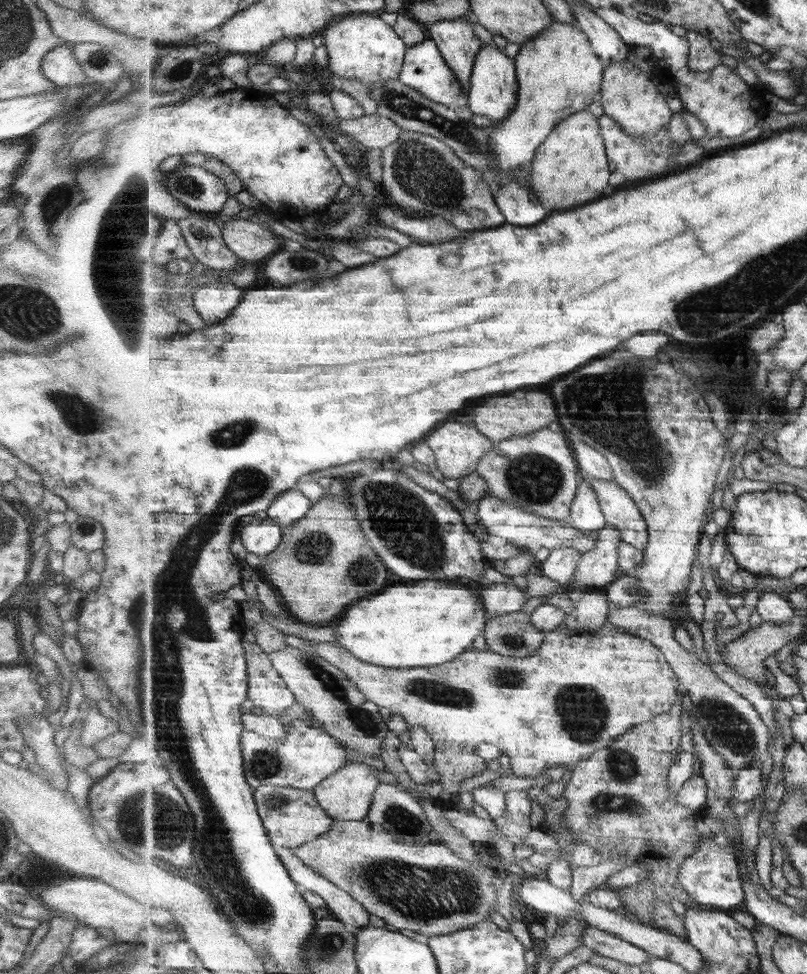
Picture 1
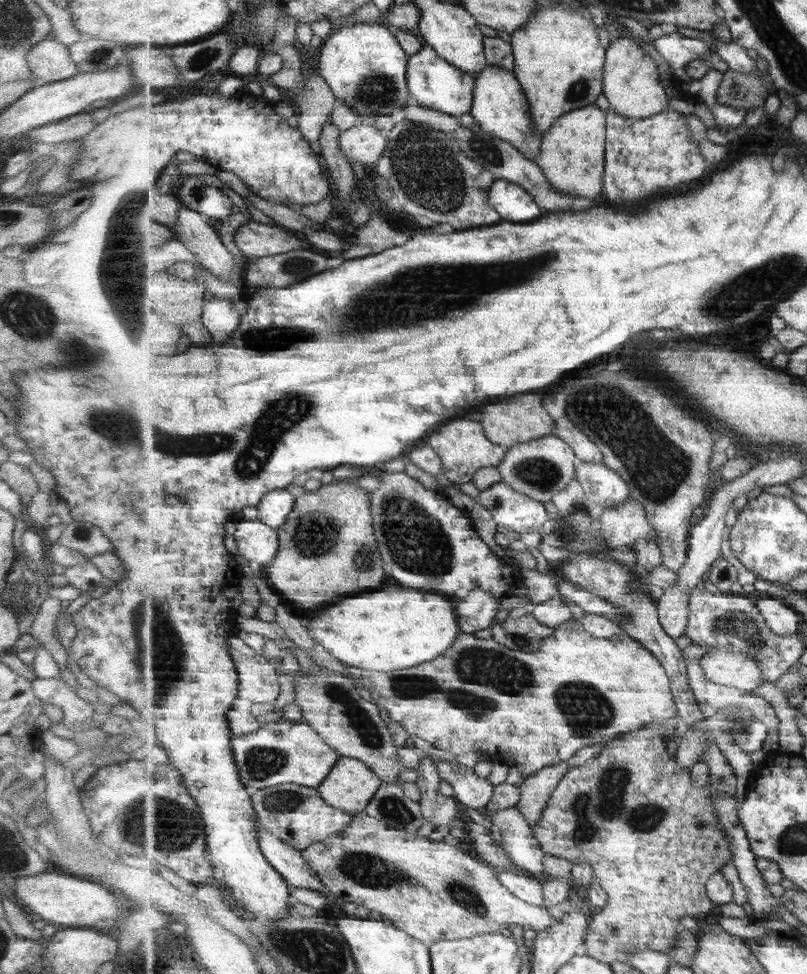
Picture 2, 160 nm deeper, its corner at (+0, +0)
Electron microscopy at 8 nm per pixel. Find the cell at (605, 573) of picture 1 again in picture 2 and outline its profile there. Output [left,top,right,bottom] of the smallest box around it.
[598,496,658,549]

